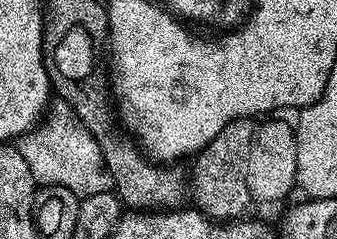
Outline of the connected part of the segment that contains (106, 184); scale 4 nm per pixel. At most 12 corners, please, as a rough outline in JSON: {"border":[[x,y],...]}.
{"border":[[38,127],[16,146],[37,184],[81,198],[112,191],[90,135]]}

